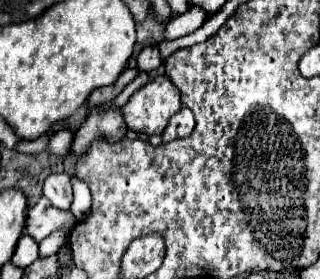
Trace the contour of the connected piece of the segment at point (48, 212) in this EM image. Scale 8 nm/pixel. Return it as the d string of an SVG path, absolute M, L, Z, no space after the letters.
M40 197L38 203L28 211L26 231L40 243L44 237L58 229L72 229L76 225L76 219L70 211L56 209L48 203L48 199Z

